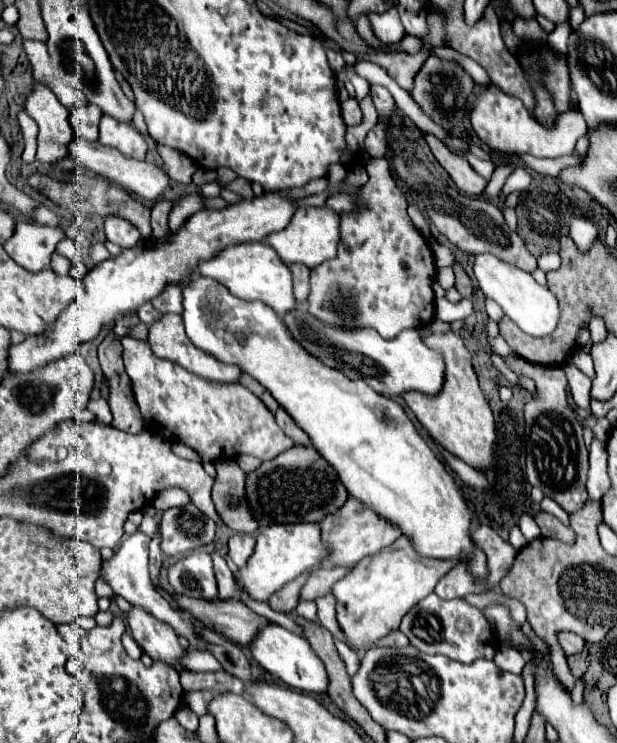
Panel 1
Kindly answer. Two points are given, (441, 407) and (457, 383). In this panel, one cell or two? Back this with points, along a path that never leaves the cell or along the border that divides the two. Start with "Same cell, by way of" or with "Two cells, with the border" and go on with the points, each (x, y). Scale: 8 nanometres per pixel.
Same cell, by way of (448, 394)

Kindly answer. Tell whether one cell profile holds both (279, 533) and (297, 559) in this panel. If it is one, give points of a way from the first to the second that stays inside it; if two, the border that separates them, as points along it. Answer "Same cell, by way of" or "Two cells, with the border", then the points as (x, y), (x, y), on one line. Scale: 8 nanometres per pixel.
Same cell, by way of (287, 552)

